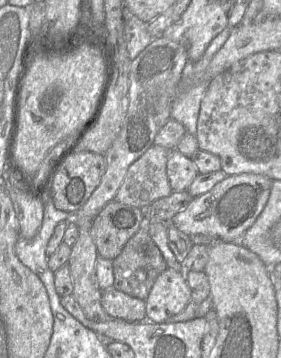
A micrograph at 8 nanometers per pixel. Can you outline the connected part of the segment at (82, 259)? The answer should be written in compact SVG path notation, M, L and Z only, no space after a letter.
M78 227L78 238L76 243L71 247L71 253L68 260L68 265L70 267L70 273L72 277L73 282L73 293L72 296L76 299L76 301L79 303L81 308L83 309L85 315L93 321L101 322L101 321L107 321L111 319L116 319L110 317L104 310L104 308L101 305L101 297L102 297L102 291L98 285L97 277L96 277L96 259L98 256L97 253L97 247L93 241L93 238L91 237L91 227Z

